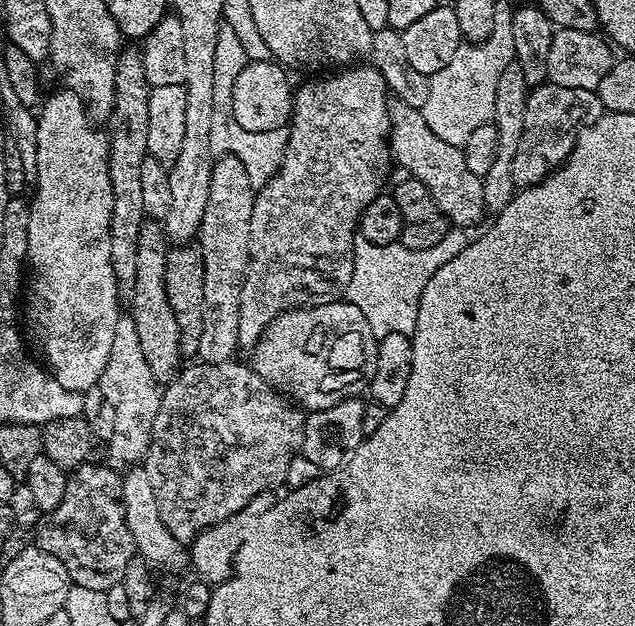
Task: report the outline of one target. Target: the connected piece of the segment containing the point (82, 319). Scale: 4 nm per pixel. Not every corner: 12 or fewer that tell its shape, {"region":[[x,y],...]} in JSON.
{"region":[[75,90],[37,115],[24,330],[97,387],[120,317],[110,139]]}

